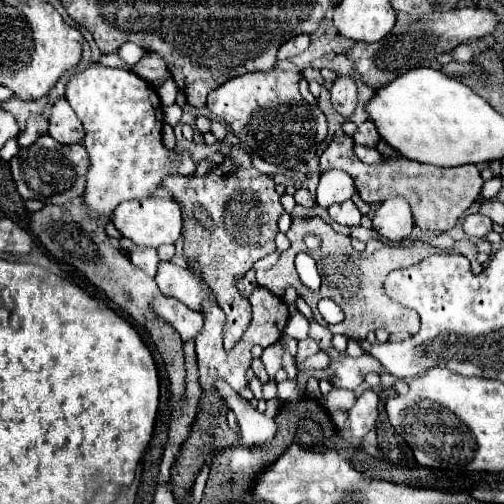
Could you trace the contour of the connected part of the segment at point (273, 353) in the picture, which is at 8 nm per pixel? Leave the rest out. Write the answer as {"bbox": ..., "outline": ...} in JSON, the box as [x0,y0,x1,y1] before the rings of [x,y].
{"bbox":[262,342,284,378],"outline":[[[278,342],[272,344],[272,346],[268,346],[268,348],[264,350],[262,362],[264,362],[266,372],[270,374],[270,378],[274,378],[274,374],[282,368],[282,354],[284,354],[284,350],[282,350],[282,346],[280,346]]]}

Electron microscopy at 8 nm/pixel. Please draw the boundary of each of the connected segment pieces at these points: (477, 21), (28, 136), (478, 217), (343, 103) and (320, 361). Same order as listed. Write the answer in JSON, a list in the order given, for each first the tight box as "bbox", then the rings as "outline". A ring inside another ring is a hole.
[{"bbox":[344,6,498,90],"outline":[[[474,6],[462,8],[462,10],[434,10],[422,18],[412,18],[406,12],[398,12],[396,26],[384,40],[374,44],[356,42],[344,54],[354,62],[354,68],[362,76],[364,84],[374,90],[380,90],[386,84],[390,84],[400,72],[424,66],[426,62],[434,60],[438,54],[444,54],[460,44],[492,34],[496,28],[496,22],[498,18],[490,10],[482,10]],[[448,42],[450,42],[450,48],[448,48]]]},{"bbox":[18,114,48,148],"outline":[[[32,114],[28,118],[26,130],[20,132],[20,136],[18,136],[18,144],[22,148],[24,146],[30,146],[30,144],[34,144],[34,140],[38,140],[44,134],[48,134],[48,120],[42,114]]]},{"bbox":[464,214,492,238],"outline":[[[472,214],[472,216],[466,216],[464,220],[464,232],[468,236],[476,236],[476,238],[484,238],[488,232],[492,232],[492,220],[482,216],[482,214]]]},{"bbox":[332,76,356,118],"outline":[[[340,76],[336,78],[332,90],[332,106],[338,114],[342,114],[344,118],[350,118],[354,108],[356,108],[356,84],[350,76]]]},{"bbox":[304,350,330,370],"outline":[[[320,350],[316,356],[308,358],[308,360],[304,362],[304,366],[306,366],[306,368],[314,368],[314,370],[322,370],[322,368],[328,366],[328,362],[330,362],[330,356]]]}]

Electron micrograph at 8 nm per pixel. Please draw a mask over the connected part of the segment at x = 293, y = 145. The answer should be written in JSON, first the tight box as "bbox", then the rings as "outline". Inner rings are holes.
{"bbox":[208,70,326,170],"outline":[[[266,70],[240,74],[208,94],[208,110],[226,124],[244,146],[254,150],[262,160],[294,170],[316,156],[320,142],[326,138],[326,116],[318,106],[306,104],[298,92],[300,72]]]}

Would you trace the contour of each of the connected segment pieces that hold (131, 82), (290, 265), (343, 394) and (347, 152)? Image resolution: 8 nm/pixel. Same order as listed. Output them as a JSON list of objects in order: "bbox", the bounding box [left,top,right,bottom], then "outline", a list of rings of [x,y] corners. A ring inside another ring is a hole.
[{"bbox":[66,64,196,218],"outline":[[[90,64],[66,84],[66,100],[86,130],[84,146],[92,166],[88,170],[84,200],[94,214],[110,218],[120,202],[152,196],[168,172],[194,176],[196,162],[186,152],[178,152],[180,160],[176,162],[168,160],[168,150],[162,142],[164,116],[160,98],[134,72]]]},{"bbox":[256,218,444,338],"outline":[[[294,218],[292,220],[292,228],[286,232],[286,236],[290,238],[292,246],[282,252],[278,264],[270,270],[258,270],[256,272],[256,280],[260,286],[268,288],[272,294],[280,294],[286,290],[286,286],[294,286],[298,296],[304,298],[304,302],[312,308],[314,312],[314,320],[322,326],[328,326],[328,322],[322,320],[322,316],[318,314],[316,310],[316,304],[318,300],[322,298],[330,298],[334,300],[342,312],[344,312],[344,322],[332,326],[332,334],[344,334],[344,332],[354,332],[358,338],[366,338],[368,332],[374,332],[378,328],[386,328],[390,334],[400,334],[400,332],[408,332],[408,334],[416,334],[418,328],[420,328],[420,318],[414,310],[390,300],[384,292],[384,280],[386,276],[392,272],[392,270],[398,270],[398,268],[406,268],[406,266],[412,266],[420,260],[424,260],[426,256],[430,254],[440,254],[444,250],[428,244],[428,242],[414,242],[412,246],[408,248],[394,248],[394,246],[388,246],[388,244],[382,244],[380,240],[368,240],[366,242],[366,250],[364,252],[356,252],[352,246],[350,246],[350,236],[344,236],[344,234],[338,234],[332,230],[330,224],[326,224],[322,218]],[[304,236],[318,236],[322,242],[320,242],[320,248],[316,250],[308,250],[306,244],[304,244]],[[298,252],[308,252],[312,254],[312,258],[316,260],[318,264],[318,272],[322,276],[322,288],[318,292],[310,292],[298,278],[296,274],[296,268],[294,268],[294,258]]]},{"bbox":[320,390,356,412],"outline":[[[332,390],[328,396],[322,396],[320,398],[322,406],[328,410],[328,412],[334,412],[334,410],[350,410],[356,402],[356,394],[354,392],[348,392],[348,390]]]},{"bbox":[320,128,484,232],"outline":[[[338,128],[332,142],[328,144],[328,148],[322,154],[320,172],[332,170],[332,168],[340,168],[340,170],[348,172],[356,182],[358,194],[368,204],[382,202],[394,194],[408,196],[412,200],[410,204],[414,210],[414,222],[420,230],[446,232],[446,230],[454,228],[462,220],[464,212],[480,198],[484,180],[480,176],[480,170],[474,164],[456,166],[456,168],[436,168],[436,166],[428,166],[422,162],[412,162],[402,156],[400,158],[386,156],[384,162],[364,164],[362,160],[356,158],[352,148],[354,148],[354,140],[348,134],[344,134],[342,128]],[[412,190],[416,192],[414,198],[412,198]]]}]

